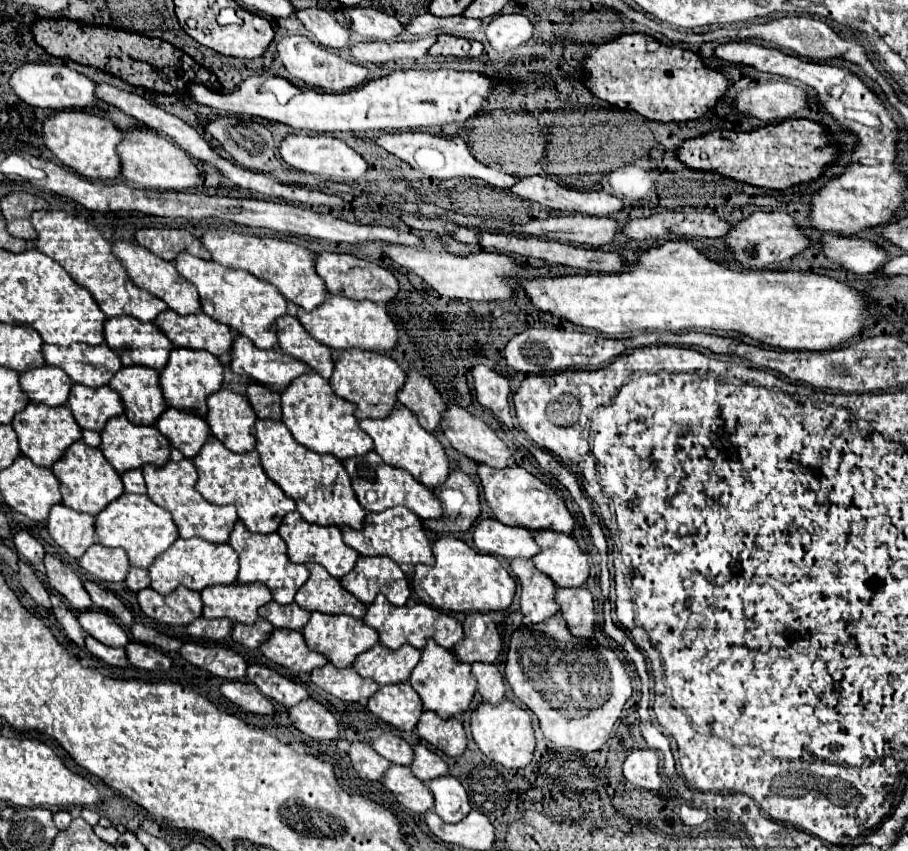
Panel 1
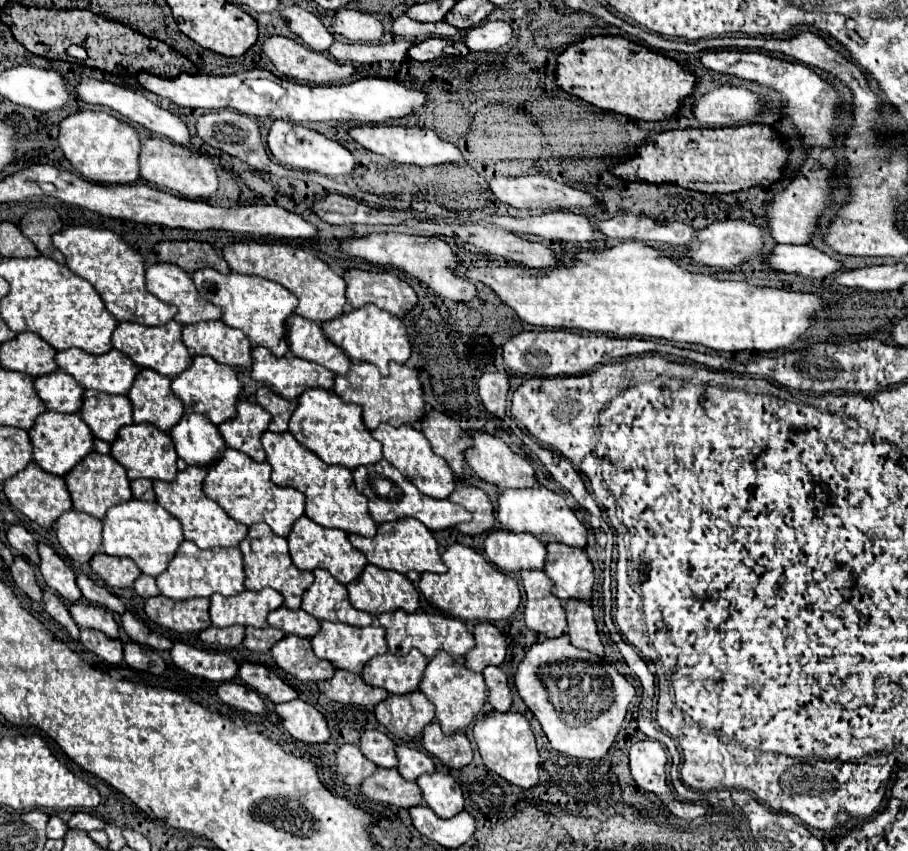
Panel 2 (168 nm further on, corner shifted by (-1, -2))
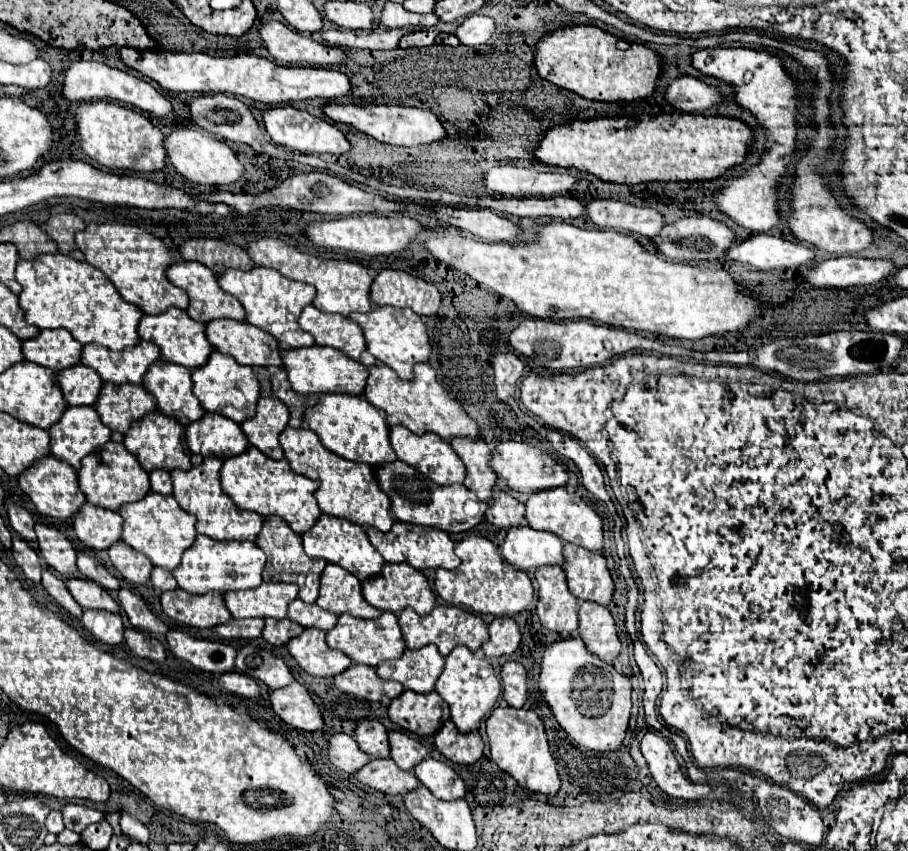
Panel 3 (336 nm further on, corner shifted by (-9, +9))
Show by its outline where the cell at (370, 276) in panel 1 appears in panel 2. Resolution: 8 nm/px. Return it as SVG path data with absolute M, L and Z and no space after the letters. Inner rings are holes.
M350 268L344 272L346 280L346 300L352 308L360 308L368 302L378 304L378 308L402 318L414 304L416 292L398 276L382 270L358 270Z

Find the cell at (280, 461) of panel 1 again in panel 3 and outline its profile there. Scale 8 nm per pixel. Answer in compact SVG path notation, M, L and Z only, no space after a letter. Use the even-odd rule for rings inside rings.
M286 427L284 433L280 435L280 445L296 473L320 481L320 487L316 491L316 501L322 513L348 519L360 527L376 527L382 533L390 531L390 527L394 525L392 501L380 489L370 465L354 463L344 457L338 457L320 443L318 435L312 429L304 429L304 427L302 429Z

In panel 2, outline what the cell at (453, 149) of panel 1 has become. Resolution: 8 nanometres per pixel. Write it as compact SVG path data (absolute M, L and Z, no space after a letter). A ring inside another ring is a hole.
M354 126L348 130L348 134L362 144L366 150L382 154L390 158L392 162L402 162L402 164L416 164L422 168L428 166L440 166L440 164L460 164L462 162L462 152L458 146L442 140L438 134L426 128L406 128L406 126Z

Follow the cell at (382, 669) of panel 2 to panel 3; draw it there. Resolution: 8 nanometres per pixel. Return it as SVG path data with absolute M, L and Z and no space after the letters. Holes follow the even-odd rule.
M426 645L418 651L404 651L404 657L394 661L382 661L376 673L386 681L398 681L404 689L416 693L430 693L436 679L444 669L444 657L434 645Z

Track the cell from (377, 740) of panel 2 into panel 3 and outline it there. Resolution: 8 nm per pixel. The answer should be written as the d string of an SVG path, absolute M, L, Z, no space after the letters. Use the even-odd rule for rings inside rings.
M362 721L354 731L358 747L370 757L390 757L388 731L380 721Z

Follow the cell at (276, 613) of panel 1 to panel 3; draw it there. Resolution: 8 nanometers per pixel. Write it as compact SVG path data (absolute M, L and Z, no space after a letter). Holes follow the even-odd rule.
M294 599L288 605L288 619L292 619L294 623L298 623L302 627L316 627L322 631L330 631L338 621L338 617L334 613L318 607L316 603L308 605L300 599Z

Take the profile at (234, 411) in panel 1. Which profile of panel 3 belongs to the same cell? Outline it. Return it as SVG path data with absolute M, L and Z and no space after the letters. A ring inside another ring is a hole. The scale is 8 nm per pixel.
M262 397L258 401L256 415L244 421L240 427L248 435L250 443L256 445L264 455L270 459L284 459L278 437L286 429L288 417L288 407L278 397Z

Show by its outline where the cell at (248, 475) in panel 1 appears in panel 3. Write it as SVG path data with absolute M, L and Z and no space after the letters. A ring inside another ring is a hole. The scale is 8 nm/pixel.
M250 447L242 455L230 457L222 467L222 489L224 493L240 507L254 511L258 515L278 515L282 517L296 533L306 533L322 515L314 499L318 481L312 481L304 475L298 475L290 469L288 459L274 461L260 453L260 449Z

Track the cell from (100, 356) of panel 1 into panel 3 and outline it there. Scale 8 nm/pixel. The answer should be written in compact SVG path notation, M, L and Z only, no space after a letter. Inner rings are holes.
M140 341L136 347L128 347L120 353L102 349L98 345L84 345L82 363L92 367L104 381L110 383L136 383L140 385L144 373L152 363L160 359L160 347L150 341Z

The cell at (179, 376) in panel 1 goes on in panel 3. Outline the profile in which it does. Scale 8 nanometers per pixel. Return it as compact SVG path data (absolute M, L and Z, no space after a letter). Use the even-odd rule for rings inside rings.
M214 351L204 367L192 371L192 381L194 381L194 395L198 397L198 401L208 413L224 415L236 423L242 423L254 417L256 403L260 397L260 383L252 373L252 369L236 363L232 355Z

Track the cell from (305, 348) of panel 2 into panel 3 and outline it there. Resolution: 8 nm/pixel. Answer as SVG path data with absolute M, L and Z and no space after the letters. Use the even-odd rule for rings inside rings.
M308 305L304 307L298 323L304 331L308 331L314 337L316 345L336 347L356 361L366 349L366 339L362 335L362 329L350 317L328 315L324 311L318 311L314 305Z

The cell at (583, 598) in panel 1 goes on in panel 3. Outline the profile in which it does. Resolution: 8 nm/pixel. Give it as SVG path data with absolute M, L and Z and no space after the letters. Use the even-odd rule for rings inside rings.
M592 601L580 603L580 639L584 641L586 649L598 655L604 663L612 665L618 657L622 643L618 639L618 631L614 619L608 609L602 605L592 605Z

